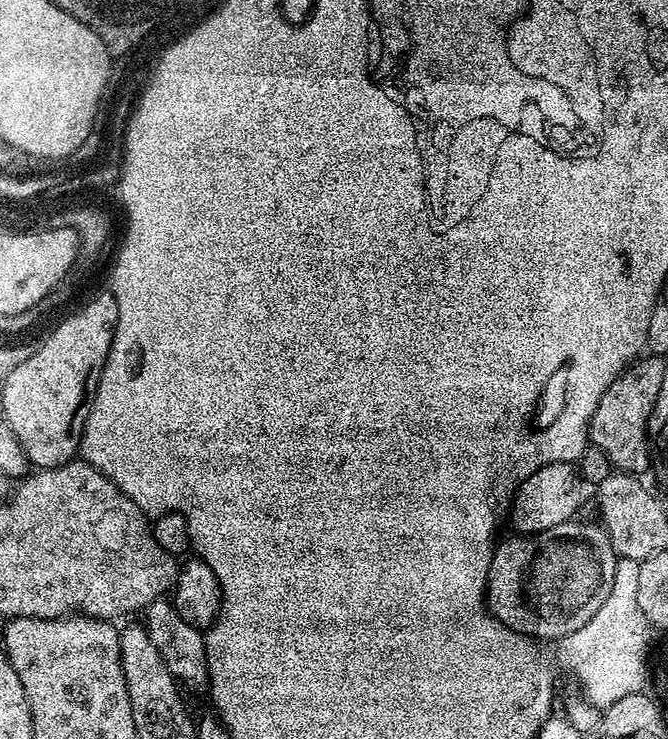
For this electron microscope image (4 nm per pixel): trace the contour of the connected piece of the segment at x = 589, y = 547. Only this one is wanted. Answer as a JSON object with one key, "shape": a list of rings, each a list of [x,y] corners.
{"shape":[[[581,518],[562,522],[562,526],[550,526],[535,536],[512,534],[509,540],[501,539],[492,550],[492,561],[488,571],[486,607],[502,626],[510,626],[523,636],[530,636],[537,642],[544,640],[563,641],[573,636],[606,602],[610,589],[614,586],[617,554],[610,542],[608,532],[599,523],[587,524]]]}

